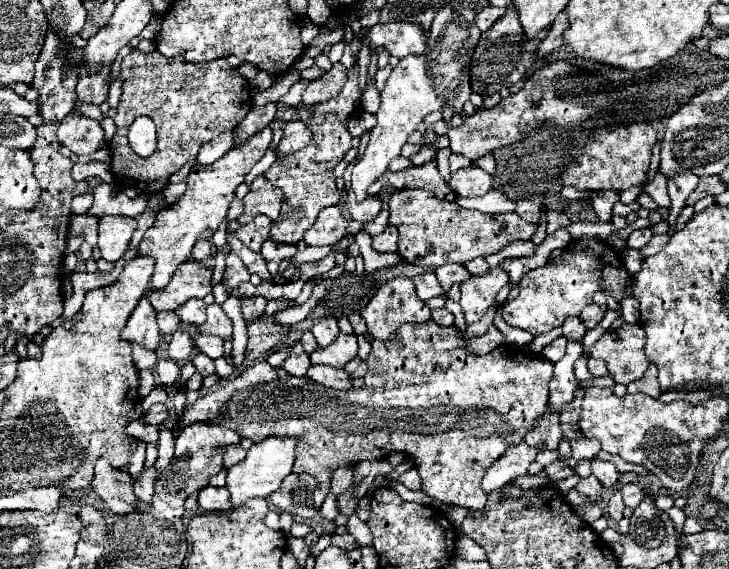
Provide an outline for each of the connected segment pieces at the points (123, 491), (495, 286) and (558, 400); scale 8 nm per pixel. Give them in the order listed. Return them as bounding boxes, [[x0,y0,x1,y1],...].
[[91,458,137,514],[461,266,509,324],[549,342,583,410]]

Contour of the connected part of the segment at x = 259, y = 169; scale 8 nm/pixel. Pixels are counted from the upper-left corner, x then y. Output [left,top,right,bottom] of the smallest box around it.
[247,150,277,182]

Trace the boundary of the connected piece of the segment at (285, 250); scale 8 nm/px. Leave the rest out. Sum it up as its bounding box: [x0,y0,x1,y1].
[261,240,297,274]

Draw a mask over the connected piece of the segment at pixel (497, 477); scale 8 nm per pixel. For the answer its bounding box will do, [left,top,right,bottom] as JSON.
[483,442,537,492]

